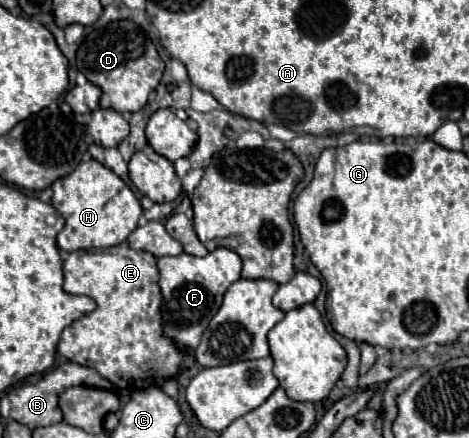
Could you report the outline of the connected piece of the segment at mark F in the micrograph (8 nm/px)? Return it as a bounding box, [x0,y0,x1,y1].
[158,248,242,356]

